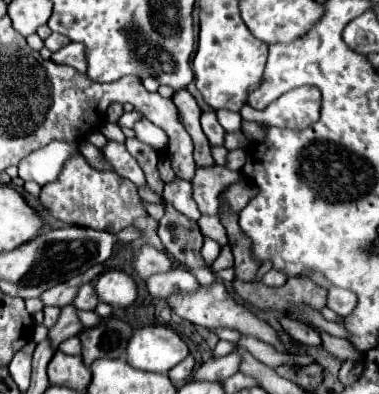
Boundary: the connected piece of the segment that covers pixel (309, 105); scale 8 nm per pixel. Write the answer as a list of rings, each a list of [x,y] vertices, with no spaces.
[[[302,86],[282,94],[266,110],[254,110],[252,106],[246,104],[240,110],[240,116],[244,120],[264,122],[268,126],[304,128],[318,120],[318,108],[320,108],[320,90],[316,86]]]

